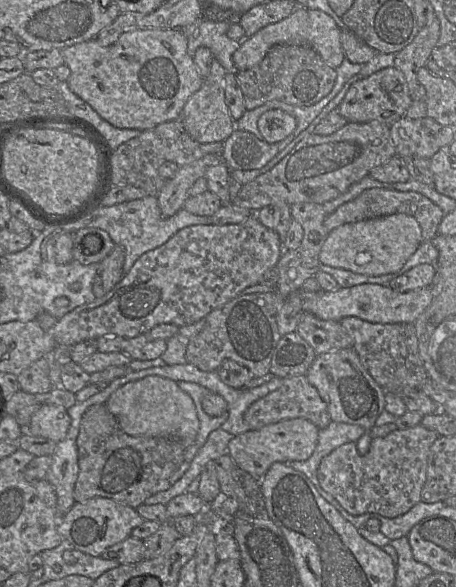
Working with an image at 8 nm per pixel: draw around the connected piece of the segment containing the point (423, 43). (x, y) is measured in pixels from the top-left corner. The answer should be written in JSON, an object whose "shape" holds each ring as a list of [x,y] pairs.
{"shape":[[[435,16],[421,28],[414,39],[395,54],[394,66],[400,69],[406,79],[411,99],[419,85],[418,70],[431,58],[431,52],[440,35],[440,22]]]}

